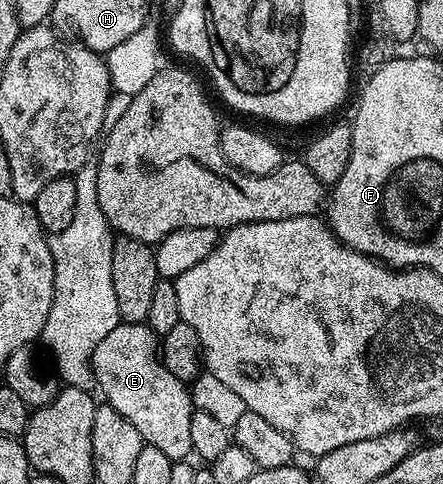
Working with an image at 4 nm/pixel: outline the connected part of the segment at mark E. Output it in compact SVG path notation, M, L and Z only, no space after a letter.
M120 323L113 327L113 331L109 331L101 343L97 343L91 356L91 367L95 370L98 392L103 392L102 400L125 415L133 427L137 427L144 443L158 447L163 454L169 455L172 463L186 461L192 456L189 436L189 419L193 412L191 394L184 382L169 375L161 356L160 338L146 323Z

